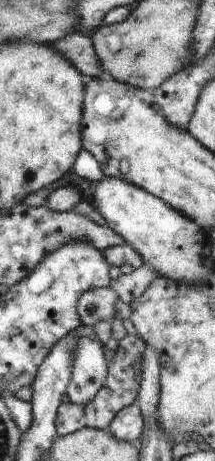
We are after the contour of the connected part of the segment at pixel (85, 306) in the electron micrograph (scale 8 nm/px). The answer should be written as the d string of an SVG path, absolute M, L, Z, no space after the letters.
M109 288L90 290L79 300L80 323L93 326L96 321L106 321L115 314L116 292Z

